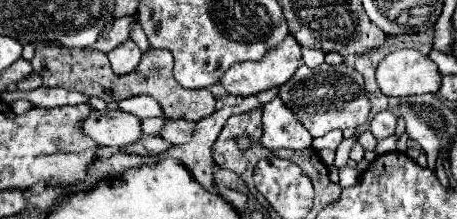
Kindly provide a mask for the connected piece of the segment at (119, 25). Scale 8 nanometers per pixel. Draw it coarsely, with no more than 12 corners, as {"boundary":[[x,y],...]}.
{"boundary":[[135,17],[115,19],[113,31],[101,35],[91,49],[109,53],[129,41]]}

